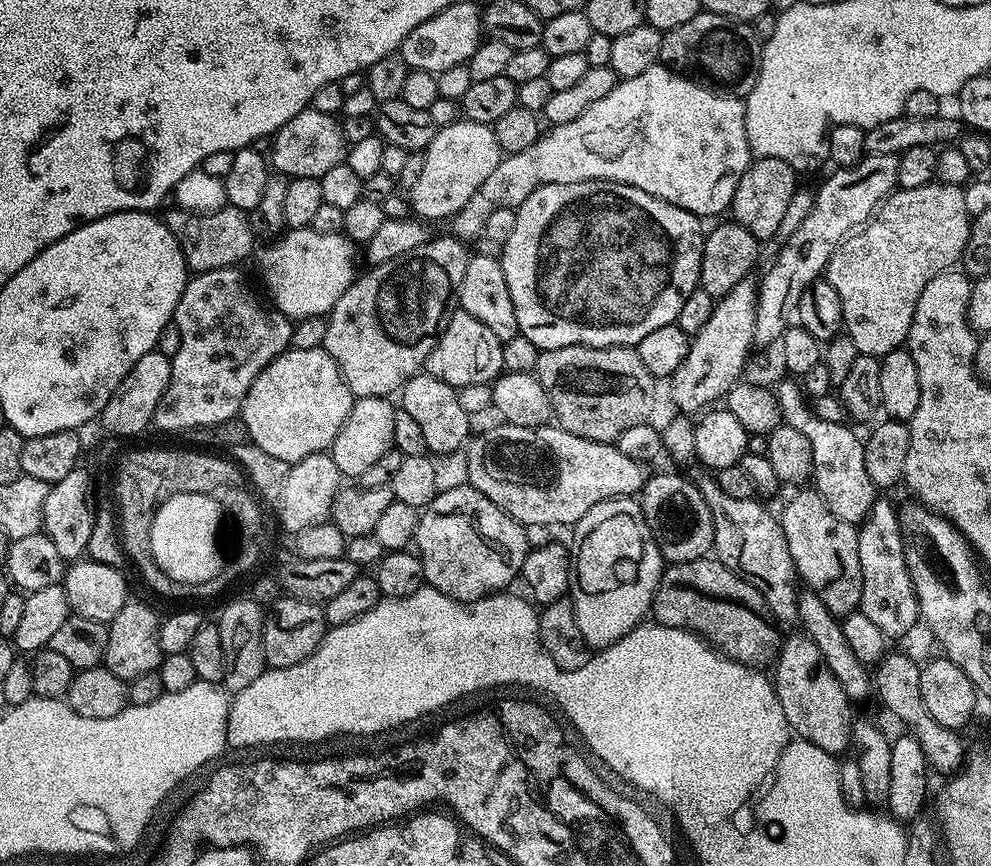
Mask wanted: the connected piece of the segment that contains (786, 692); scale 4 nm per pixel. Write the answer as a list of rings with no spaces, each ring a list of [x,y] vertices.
[[[797,634],[789,640],[787,637],[781,643],[775,664],[774,687],[778,702],[782,702],[782,714],[786,714],[794,731],[822,750],[833,754],[847,753],[852,743],[854,704],[849,700],[846,690],[842,690],[830,666],[826,666],[822,650],[818,650],[818,646],[809,636]]]

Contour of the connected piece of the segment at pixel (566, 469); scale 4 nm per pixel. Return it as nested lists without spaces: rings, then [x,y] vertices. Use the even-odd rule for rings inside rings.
[[[505,422],[498,423],[497,428],[488,428],[485,432],[480,432],[471,437],[466,444],[466,451],[469,460],[469,474],[467,483],[475,491],[481,492],[490,502],[496,503],[506,514],[512,516],[520,524],[531,526],[531,524],[568,524],[574,526],[593,506],[598,506],[597,500],[592,500],[592,440],[587,440],[581,436],[570,434],[559,426],[543,426],[537,428],[527,428],[526,426],[512,425]]]

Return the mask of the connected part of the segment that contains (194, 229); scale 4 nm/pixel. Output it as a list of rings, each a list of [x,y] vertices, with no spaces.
[[[177,206],[171,208],[168,213],[163,213],[162,219],[178,242],[184,260],[188,263],[189,273],[234,268],[243,265],[243,260],[251,254],[254,243],[252,223],[248,220],[248,213],[241,208],[225,206],[212,213],[196,215],[191,215]]]

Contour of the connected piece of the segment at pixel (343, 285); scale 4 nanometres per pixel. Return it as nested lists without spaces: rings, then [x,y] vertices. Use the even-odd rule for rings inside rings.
[[[288,228],[271,245],[272,248],[272,296],[275,307],[293,321],[299,322],[308,316],[321,316],[331,312],[332,307],[346,294],[353,282],[352,248],[353,241],[343,234],[322,234],[310,228]]]

